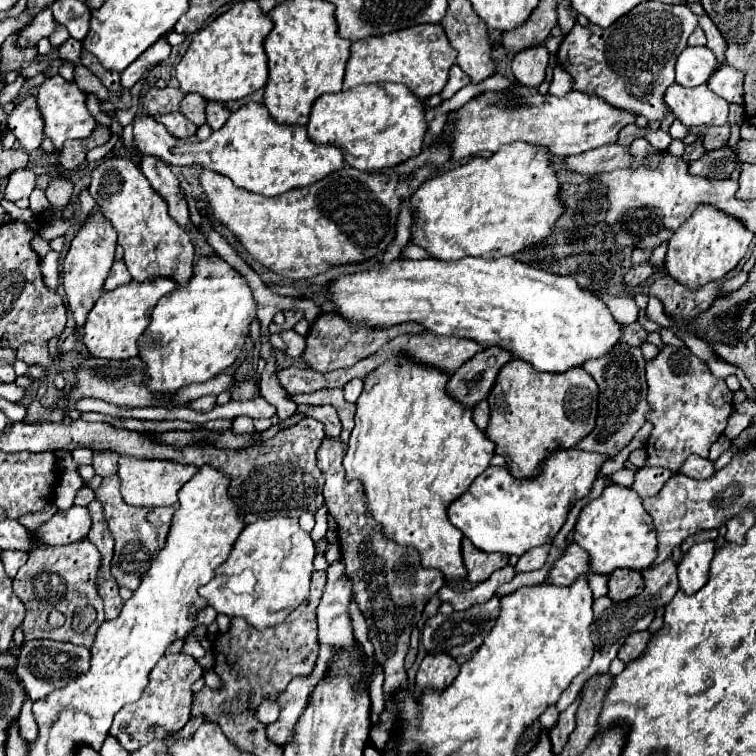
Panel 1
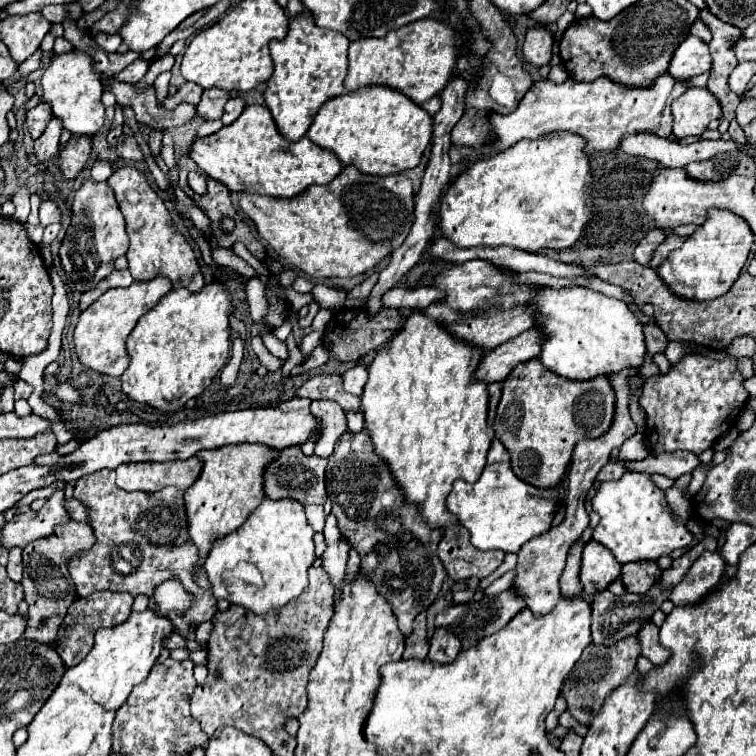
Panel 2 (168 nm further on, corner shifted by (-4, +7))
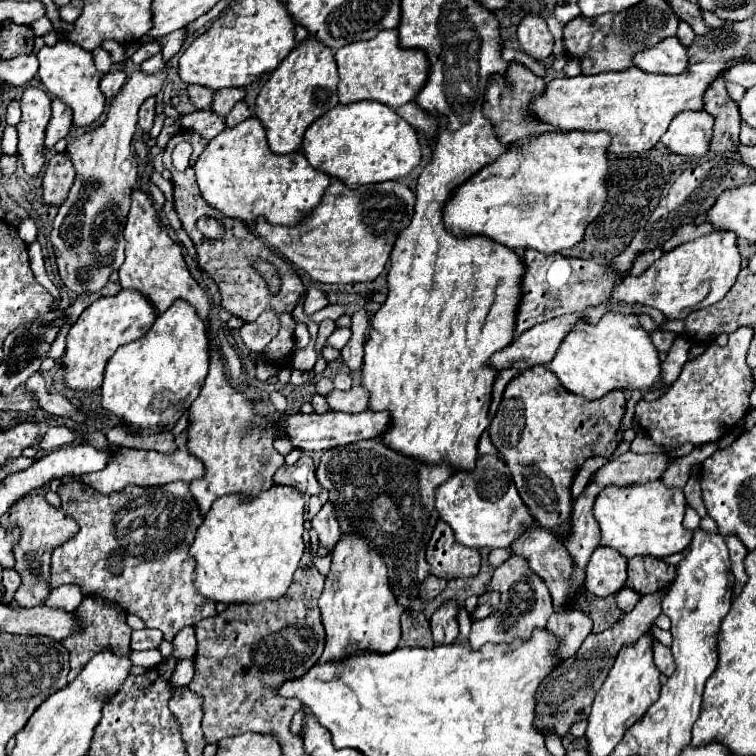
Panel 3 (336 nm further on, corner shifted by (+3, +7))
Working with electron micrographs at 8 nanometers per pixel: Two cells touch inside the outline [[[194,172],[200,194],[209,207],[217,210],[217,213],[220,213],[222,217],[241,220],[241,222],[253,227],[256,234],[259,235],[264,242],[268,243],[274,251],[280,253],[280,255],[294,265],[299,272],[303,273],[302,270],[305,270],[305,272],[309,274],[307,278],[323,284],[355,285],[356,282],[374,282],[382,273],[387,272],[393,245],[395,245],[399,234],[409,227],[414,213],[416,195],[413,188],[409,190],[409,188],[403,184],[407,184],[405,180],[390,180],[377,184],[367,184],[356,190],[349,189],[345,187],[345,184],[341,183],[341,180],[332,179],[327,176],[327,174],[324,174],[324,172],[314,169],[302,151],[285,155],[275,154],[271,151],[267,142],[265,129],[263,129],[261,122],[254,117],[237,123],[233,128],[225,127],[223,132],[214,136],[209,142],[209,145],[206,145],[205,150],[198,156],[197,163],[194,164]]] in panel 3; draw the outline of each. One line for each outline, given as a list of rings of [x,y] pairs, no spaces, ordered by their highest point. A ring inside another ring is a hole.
[[[250,117],[233,128],[225,127],[214,136],[194,164],[196,181],[203,200],[222,217],[250,225],[263,218],[269,224],[300,224],[323,199],[331,179],[309,164],[302,151],[279,155],[269,149],[265,129]]]
[[[331,179],[331,184],[330,186],[328,186],[327,191],[325,191],[325,195],[323,196],[321,202],[316,208],[312,209],[312,212],[310,212],[310,214],[305,215],[304,220],[300,222],[300,224],[296,224],[293,226],[279,226],[269,224],[269,222],[267,222],[263,218],[260,218],[257,219],[256,223],[253,225],[253,229],[254,231],[256,231],[256,234],[264,240],[264,242],[268,243],[268,245],[270,245],[270,247],[272,247],[274,251],[280,253],[280,255],[287,259],[289,263],[294,265],[294,267],[296,267],[299,272],[303,273],[302,270],[305,270],[305,272],[309,274],[307,278],[313,281],[333,285],[355,285],[356,282],[374,282],[376,278],[379,277],[382,273],[387,272],[387,267],[390,263],[390,254],[392,253],[393,245],[395,245],[399,234],[401,234],[403,230],[409,227],[409,223],[411,223],[413,217],[416,195],[414,193],[413,188],[409,190],[409,188],[407,188],[407,186],[405,186],[405,184],[403,183],[407,184],[405,180],[390,180],[377,184],[367,184],[361,186],[360,188],[357,188],[356,190],[353,190],[345,187],[345,184],[341,183],[341,180]]]

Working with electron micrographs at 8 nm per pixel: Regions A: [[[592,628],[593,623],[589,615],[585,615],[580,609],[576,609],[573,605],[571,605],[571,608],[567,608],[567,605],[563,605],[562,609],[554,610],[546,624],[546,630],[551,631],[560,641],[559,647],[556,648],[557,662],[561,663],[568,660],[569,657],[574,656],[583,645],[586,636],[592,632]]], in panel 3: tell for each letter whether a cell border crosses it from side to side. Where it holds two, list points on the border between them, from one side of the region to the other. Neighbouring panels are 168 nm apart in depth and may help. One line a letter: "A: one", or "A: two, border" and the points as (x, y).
A: one

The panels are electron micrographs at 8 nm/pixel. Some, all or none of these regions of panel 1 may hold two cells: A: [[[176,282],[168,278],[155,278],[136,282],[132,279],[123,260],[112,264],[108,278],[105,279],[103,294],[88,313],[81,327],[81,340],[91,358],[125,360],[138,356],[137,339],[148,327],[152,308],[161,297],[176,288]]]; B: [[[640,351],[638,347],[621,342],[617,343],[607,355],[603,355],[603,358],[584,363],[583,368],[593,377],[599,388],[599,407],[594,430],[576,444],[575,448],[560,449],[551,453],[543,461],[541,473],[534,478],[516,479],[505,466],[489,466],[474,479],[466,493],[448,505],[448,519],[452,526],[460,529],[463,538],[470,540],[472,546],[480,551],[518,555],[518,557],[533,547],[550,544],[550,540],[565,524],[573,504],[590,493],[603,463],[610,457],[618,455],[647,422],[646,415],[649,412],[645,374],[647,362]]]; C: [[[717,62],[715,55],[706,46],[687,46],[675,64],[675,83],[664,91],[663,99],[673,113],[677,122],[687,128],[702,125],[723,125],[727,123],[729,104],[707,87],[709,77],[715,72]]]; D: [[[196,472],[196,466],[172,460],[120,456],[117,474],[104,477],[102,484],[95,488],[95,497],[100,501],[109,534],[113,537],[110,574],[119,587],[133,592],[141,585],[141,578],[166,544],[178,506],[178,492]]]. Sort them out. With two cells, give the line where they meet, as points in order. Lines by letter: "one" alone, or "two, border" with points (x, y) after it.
A: two, border (133, 280), (118, 286), (103, 292)
B: two, border (574, 448), (593, 451), (609, 457)
C: two, border (675, 82), (685, 87), (706, 84)
D: two, border (117, 474), (119, 494), (126, 503), (135, 506), (176, 504)

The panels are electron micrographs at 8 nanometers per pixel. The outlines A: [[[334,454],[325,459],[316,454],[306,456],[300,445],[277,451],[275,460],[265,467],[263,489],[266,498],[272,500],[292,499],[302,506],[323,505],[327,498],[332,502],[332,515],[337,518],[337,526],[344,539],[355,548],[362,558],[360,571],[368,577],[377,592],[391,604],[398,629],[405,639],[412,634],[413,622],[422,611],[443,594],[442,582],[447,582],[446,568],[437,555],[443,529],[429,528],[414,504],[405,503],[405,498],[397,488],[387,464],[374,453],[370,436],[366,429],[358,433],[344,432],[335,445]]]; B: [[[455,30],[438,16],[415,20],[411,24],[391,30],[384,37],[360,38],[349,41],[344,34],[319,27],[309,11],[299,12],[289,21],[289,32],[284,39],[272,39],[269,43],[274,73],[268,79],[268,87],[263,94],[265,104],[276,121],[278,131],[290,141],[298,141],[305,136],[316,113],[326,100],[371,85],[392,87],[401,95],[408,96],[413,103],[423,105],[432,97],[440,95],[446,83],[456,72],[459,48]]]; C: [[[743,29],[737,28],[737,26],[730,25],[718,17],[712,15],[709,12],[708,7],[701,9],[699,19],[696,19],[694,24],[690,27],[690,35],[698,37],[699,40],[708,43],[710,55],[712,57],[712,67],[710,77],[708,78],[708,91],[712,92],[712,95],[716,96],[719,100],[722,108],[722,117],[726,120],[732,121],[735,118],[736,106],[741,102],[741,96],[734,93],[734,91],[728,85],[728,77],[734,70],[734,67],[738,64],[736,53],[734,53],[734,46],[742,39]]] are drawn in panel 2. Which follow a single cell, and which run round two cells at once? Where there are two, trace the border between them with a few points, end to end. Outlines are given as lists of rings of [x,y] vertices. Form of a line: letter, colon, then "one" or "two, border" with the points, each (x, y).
A: two, border (327, 459), (324, 471), (324, 485), (327, 497)
B: two, border (351, 41), (346, 52), (346, 74), (343, 82), (346, 92)
C: two, border (699, 18), (710, 31), (708, 43)

